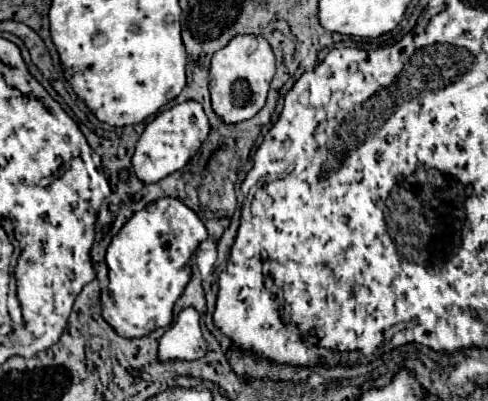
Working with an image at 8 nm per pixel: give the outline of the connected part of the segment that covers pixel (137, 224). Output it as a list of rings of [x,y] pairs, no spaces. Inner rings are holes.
[[[159,198],[141,212],[135,212],[107,248],[109,286],[101,292],[101,310],[105,322],[123,338],[141,338],[155,328],[169,326],[173,318],[173,304],[191,278],[189,260],[203,240],[207,240],[207,230],[203,222],[189,206],[185,206],[177,198]]]

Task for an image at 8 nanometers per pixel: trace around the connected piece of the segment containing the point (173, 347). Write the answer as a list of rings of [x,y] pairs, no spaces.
[[[183,308],[177,320],[159,340],[159,360],[185,360],[193,362],[203,358],[207,352],[205,340],[199,328],[199,314],[195,308]]]

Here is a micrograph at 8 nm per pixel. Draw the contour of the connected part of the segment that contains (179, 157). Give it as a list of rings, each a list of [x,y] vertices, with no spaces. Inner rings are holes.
[[[189,100],[169,110],[163,110],[153,122],[147,124],[145,132],[141,134],[137,142],[132,157],[133,171],[145,184],[159,182],[161,178],[181,170],[189,162],[189,158],[199,150],[199,146],[207,138],[207,132],[209,132],[209,122],[199,102]],[[165,138],[175,138],[175,142],[165,140]]]

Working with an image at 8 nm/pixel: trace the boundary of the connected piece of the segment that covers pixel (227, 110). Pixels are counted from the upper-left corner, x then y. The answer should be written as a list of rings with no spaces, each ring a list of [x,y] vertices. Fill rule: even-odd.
[[[247,34],[235,36],[211,60],[209,92],[215,114],[225,124],[237,124],[253,118],[267,100],[273,74],[275,74],[275,56],[269,42],[263,36],[247,36]]]

